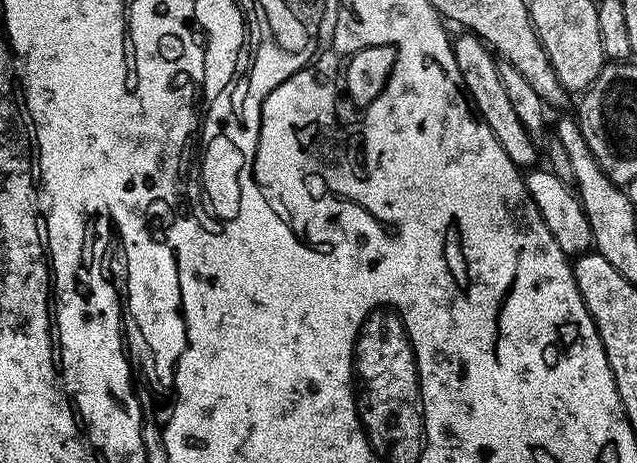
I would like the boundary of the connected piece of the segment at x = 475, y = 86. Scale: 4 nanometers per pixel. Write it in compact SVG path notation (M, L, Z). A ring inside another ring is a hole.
M467 31L461 34L460 38L452 41L452 50L458 63L458 71L464 80L464 88L480 120L486 123L486 127L490 127L490 131L494 131L494 139L502 143L502 151L510 155L515 165L535 166L537 142L533 141L526 127L522 127L518 115L514 115L514 107L510 104L510 99L506 96L506 87L502 87L502 79L498 75L498 61L493 50L489 49L476 34Z

